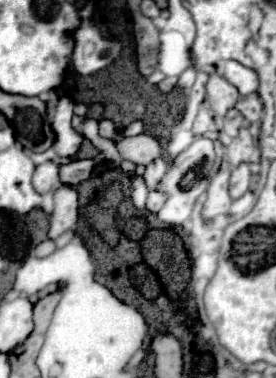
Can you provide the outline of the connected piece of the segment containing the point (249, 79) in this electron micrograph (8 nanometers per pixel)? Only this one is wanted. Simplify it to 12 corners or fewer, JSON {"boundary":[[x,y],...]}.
{"boundary":[[236,60],[222,74],[242,96],[258,90],[258,74]]}

